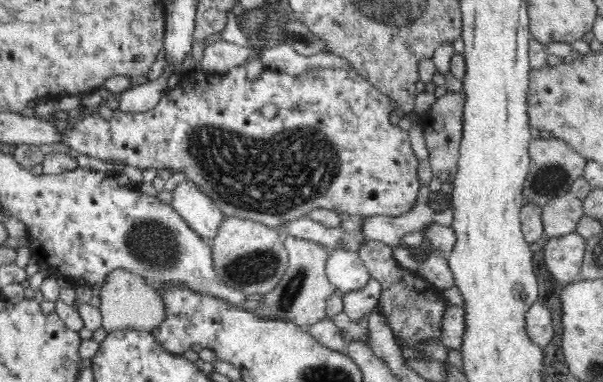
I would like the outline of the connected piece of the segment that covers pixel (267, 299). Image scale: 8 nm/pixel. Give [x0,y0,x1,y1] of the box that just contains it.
[262,237,337,328]

